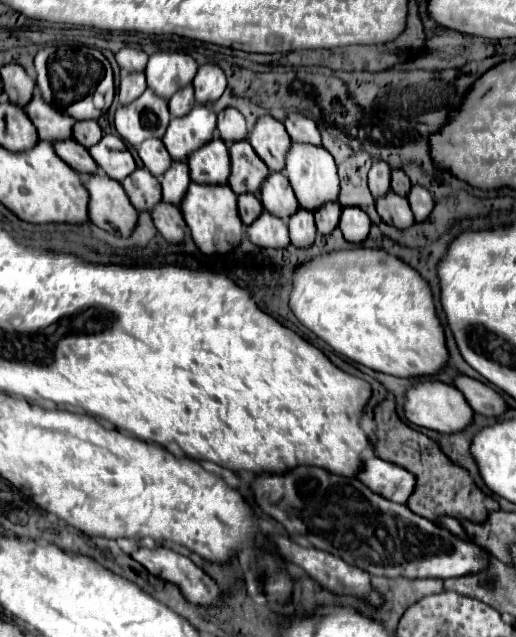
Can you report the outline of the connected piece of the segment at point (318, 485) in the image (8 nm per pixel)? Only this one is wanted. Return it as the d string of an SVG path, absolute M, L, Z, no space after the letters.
M294 468L282 476L278 474L262 474L252 486L254 498L262 512L270 514L278 520L292 538L302 538L314 548L324 552L332 552L340 556L346 564L354 564L370 576L386 576L386 578L454 578L470 572L478 572L486 566L486 552L476 544L464 542L454 536L446 528L438 528L434 522L410 512L408 506L396 504L378 496L368 486L364 486L358 478L344 478L330 474L322 468Z

